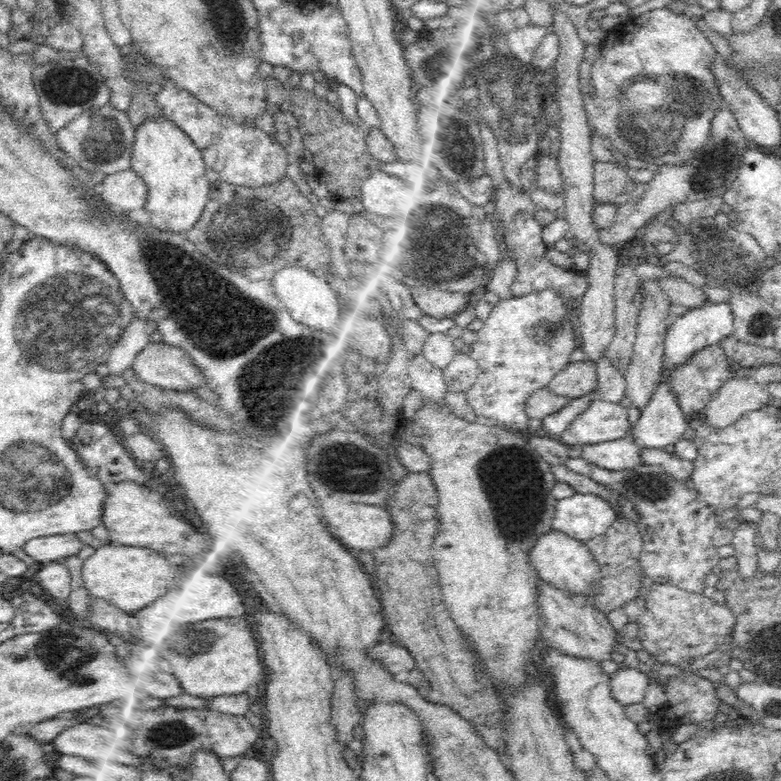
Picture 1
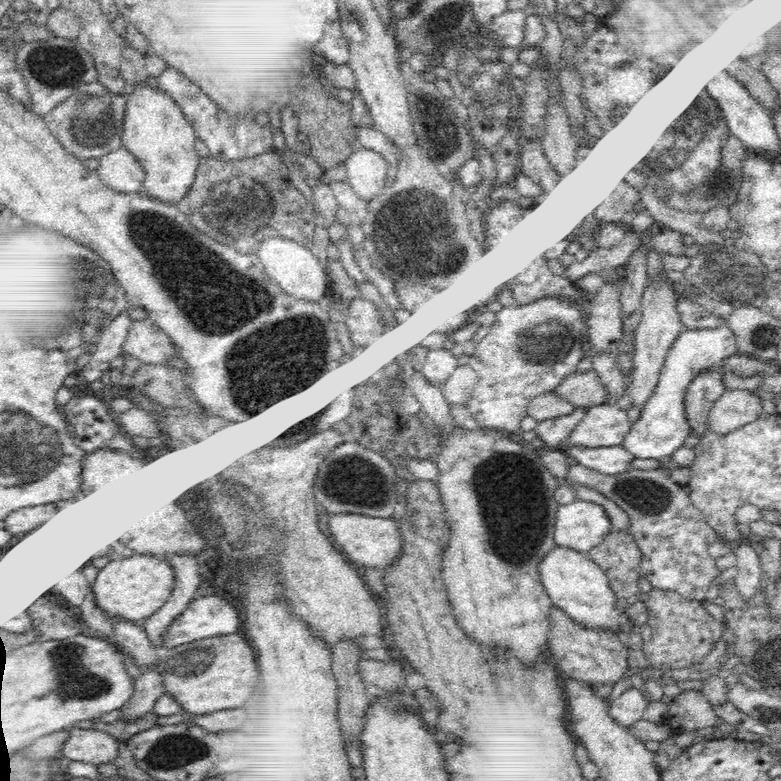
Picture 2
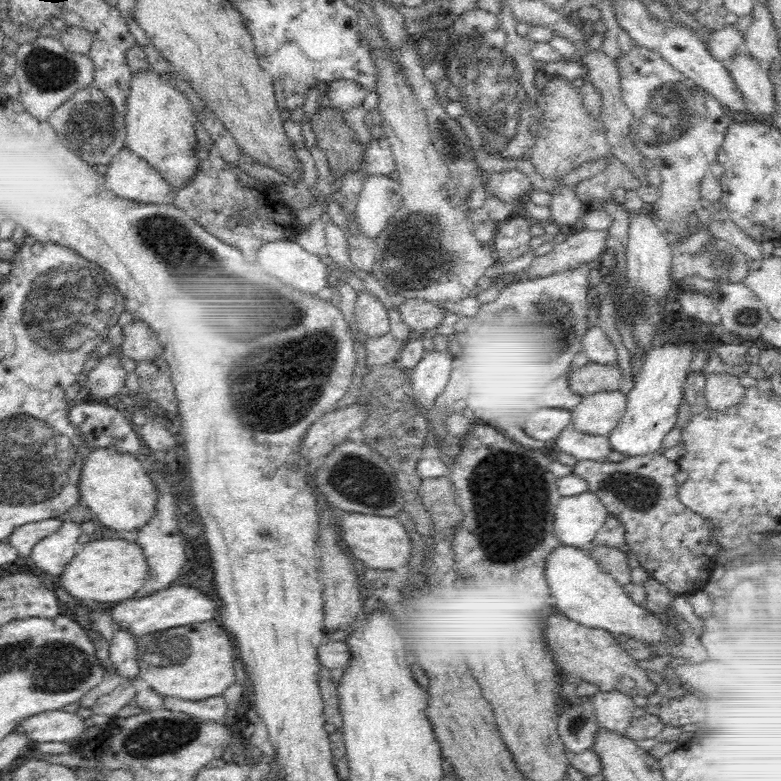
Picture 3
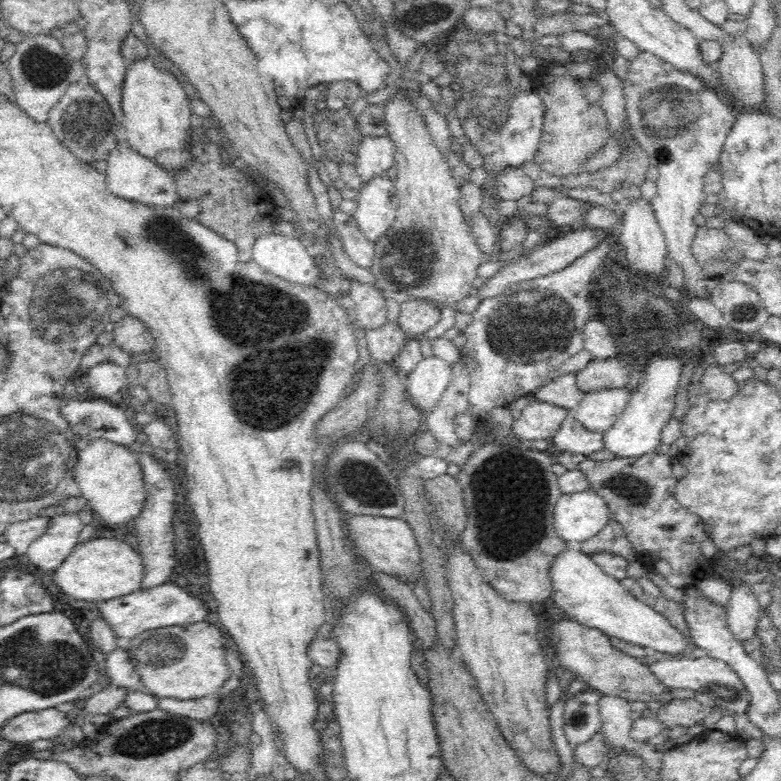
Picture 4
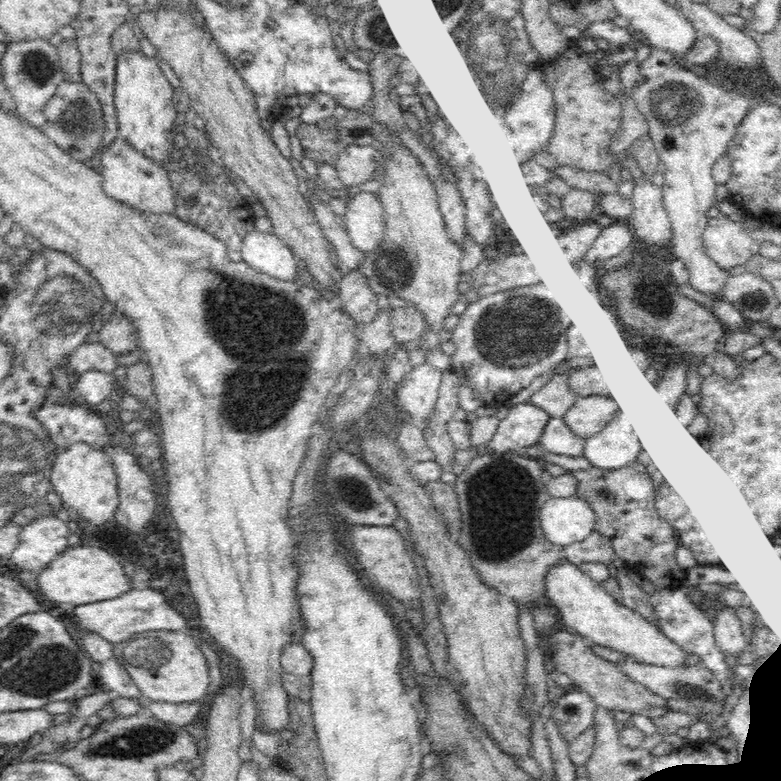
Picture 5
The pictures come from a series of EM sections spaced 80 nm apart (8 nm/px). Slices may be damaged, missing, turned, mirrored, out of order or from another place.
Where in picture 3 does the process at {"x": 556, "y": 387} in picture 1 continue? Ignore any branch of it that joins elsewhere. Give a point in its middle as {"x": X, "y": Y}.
{"x": 591, "y": 379}

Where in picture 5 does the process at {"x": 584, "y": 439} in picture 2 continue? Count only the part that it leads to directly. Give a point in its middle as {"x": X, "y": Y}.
{"x": 588, "y": 417}

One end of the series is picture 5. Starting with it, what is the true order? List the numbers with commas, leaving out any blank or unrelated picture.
5, 4, 3, 2, 1

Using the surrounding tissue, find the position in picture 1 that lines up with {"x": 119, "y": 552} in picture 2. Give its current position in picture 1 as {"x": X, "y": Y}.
{"x": 102, "y": 539}

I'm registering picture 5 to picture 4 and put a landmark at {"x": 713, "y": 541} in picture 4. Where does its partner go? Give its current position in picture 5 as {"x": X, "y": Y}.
{"x": 694, "y": 553}

